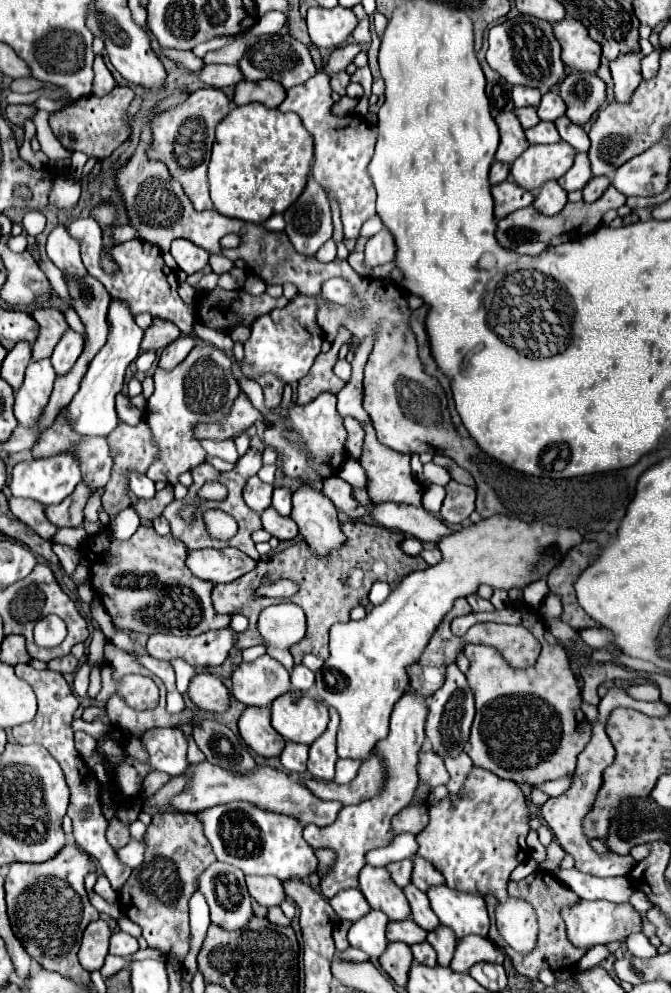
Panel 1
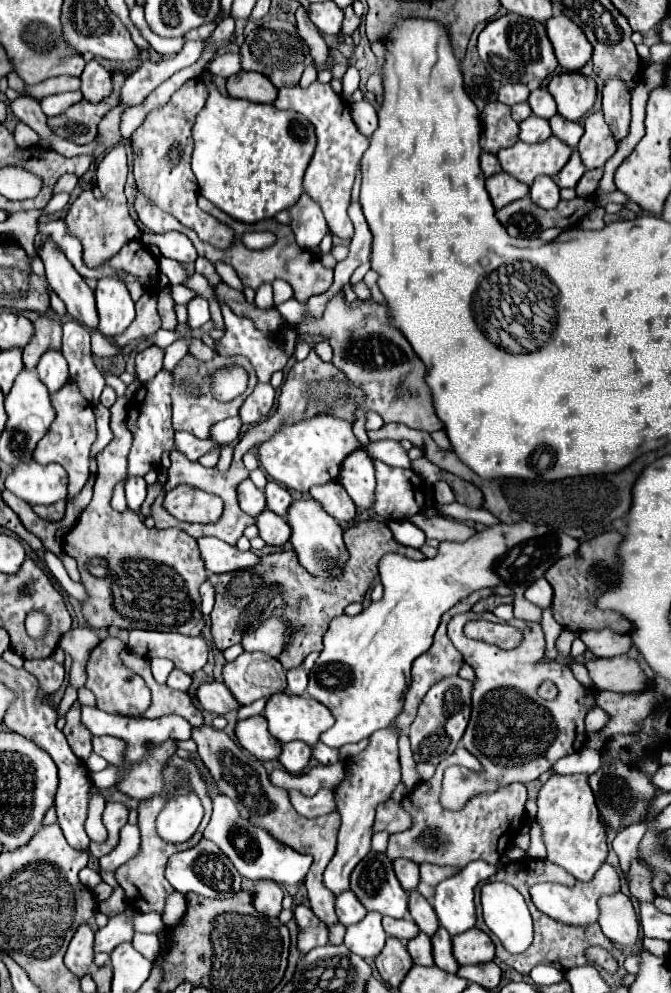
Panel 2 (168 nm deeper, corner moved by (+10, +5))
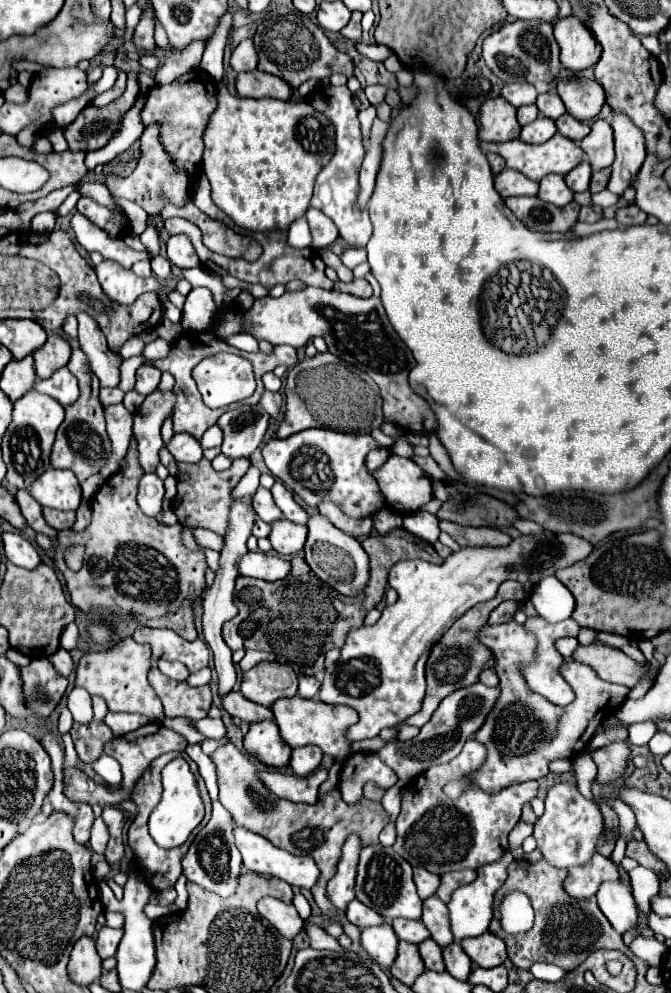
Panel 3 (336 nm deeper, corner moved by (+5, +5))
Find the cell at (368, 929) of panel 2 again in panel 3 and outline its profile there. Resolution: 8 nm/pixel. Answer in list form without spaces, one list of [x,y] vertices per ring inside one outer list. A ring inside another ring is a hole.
[[[389,922],[363,928],[361,930],[361,946],[363,950],[381,966],[391,968],[397,958],[397,942],[399,938],[393,932],[393,926]]]

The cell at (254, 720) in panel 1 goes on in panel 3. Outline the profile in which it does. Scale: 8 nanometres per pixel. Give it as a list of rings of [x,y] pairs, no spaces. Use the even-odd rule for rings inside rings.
[[[273,720],[251,724],[245,736],[245,750],[271,768],[283,768],[291,758],[291,748],[279,736],[279,728]]]

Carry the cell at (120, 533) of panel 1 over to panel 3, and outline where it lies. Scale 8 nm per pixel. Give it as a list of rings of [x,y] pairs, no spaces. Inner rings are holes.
[[[155,390],[151,396],[145,398],[141,408],[133,414],[137,460],[145,472],[153,472],[159,464],[159,450],[163,448],[161,424],[165,416],[173,412],[175,400],[173,392]]]

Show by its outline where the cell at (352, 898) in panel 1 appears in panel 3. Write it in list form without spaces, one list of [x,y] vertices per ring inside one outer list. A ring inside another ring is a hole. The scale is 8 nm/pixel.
[[[353,900],[347,908],[347,920],[359,928],[367,928],[367,926],[377,926],[383,924],[385,918],[381,914],[377,914],[373,908],[367,908],[365,904],[361,904],[359,900]]]

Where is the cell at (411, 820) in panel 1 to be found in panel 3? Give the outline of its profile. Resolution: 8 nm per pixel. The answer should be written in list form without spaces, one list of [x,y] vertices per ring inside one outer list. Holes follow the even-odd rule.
[[[225,744],[225,746],[217,748],[215,754],[211,756],[211,760],[217,764],[219,800],[231,812],[235,824],[239,824],[259,836],[265,836],[277,848],[283,848],[295,856],[311,856],[319,864],[321,872],[323,872],[323,880],[313,888],[315,902],[325,916],[343,924],[345,934],[353,942],[351,950],[355,954],[359,954],[361,952],[361,942],[359,942],[361,930],[357,926],[353,926],[345,916],[339,916],[339,912],[335,912],[331,908],[329,900],[325,898],[327,896],[325,886],[327,886],[327,880],[333,878],[337,872],[337,862],[341,860],[341,848],[349,834],[357,834],[361,838],[363,846],[371,846],[377,842],[379,832],[389,822],[381,802],[359,800],[355,804],[347,804],[347,802],[343,802],[341,792],[335,788],[335,790],[323,794],[323,798],[319,798],[319,802],[313,806],[293,804],[289,800],[279,800],[279,798],[271,796],[271,792],[267,792],[267,788],[263,788],[263,782],[257,778],[257,770],[251,764],[251,760],[245,754],[241,754],[233,744]]]

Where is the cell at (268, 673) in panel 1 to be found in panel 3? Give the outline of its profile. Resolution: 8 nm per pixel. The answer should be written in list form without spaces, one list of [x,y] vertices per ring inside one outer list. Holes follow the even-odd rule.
[[[263,662],[243,674],[241,694],[255,704],[271,706],[279,698],[297,694],[297,674],[291,666],[279,662]]]

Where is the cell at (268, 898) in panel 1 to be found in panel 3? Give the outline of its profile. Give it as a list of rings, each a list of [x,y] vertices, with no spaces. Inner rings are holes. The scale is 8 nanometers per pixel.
[[[263,896],[259,902],[257,902],[257,910],[263,918],[269,920],[269,924],[273,924],[273,928],[279,930],[281,936],[285,936],[287,940],[293,940],[301,928],[303,928],[303,920],[301,916],[297,914],[295,906],[289,906],[273,896]]]

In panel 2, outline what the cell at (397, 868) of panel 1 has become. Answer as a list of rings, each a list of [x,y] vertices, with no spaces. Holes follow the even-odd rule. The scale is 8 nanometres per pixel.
[[[396,858],[392,864],[394,864],[394,872],[396,872],[396,878],[402,884],[402,888],[406,892],[416,890],[416,884],[418,884],[418,866],[414,862],[410,862],[410,860],[404,860],[404,858]]]

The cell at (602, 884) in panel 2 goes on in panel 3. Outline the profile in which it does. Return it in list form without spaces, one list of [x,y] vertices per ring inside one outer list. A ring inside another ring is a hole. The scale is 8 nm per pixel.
[[[595,852],[595,856],[587,864],[569,868],[569,876],[565,878],[563,886],[569,896],[589,898],[603,882],[615,878],[619,878],[619,868],[609,858]]]

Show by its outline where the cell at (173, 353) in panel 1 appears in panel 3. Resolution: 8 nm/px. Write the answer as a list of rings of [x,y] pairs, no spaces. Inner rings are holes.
[[[143,364],[143,366],[137,370],[135,390],[137,390],[141,396],[149,396],[151,392],[157,390],[159,380],[161,380],[161,372],[155,370],[155,366],[147,366],[147,364]]]

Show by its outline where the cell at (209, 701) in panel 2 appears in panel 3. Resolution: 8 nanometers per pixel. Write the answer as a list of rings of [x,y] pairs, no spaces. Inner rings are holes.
[[[231,692],[231,696],[225,696],[223,710],[229,712],[233,718],[239,718],[243,722],[261,722],[261,720],[273,720],[273,712],[267,706],[255,704],[247,700],[241,692]]]

